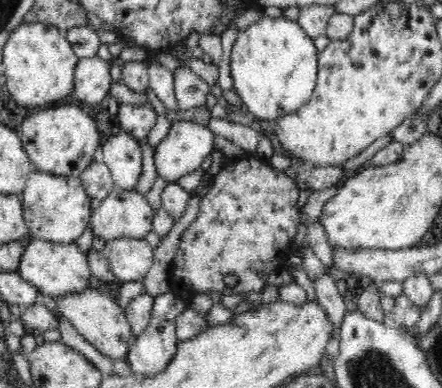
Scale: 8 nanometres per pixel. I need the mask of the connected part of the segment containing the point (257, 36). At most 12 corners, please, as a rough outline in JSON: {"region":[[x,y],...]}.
{"region":[[262,19],[230,55],[238,101],[256,120],[313,94],[313,39],[297,21]]}

